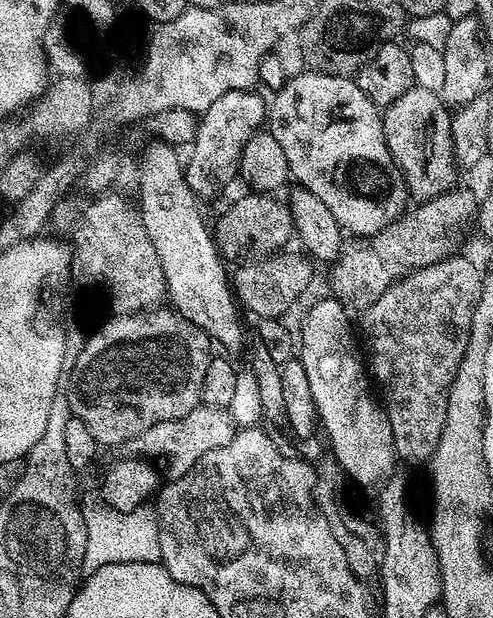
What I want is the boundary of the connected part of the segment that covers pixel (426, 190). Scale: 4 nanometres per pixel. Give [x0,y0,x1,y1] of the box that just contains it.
[381,85,458,203]

